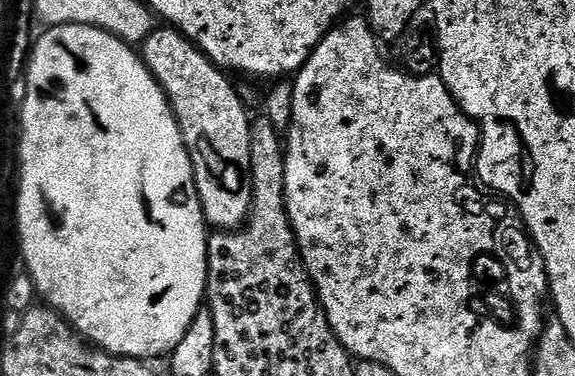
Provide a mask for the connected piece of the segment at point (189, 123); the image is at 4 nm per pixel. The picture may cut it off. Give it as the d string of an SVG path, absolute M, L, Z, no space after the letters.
M158 27L155 29L147 41L142 44L142 58L144 64L148 66L149 73L159 81L160 87L163 88L164 94L167 96L168 102L172 106L172 111L179 121L180 132L183 134L184 143L187 145L188 153L191 157L193 179L196 183L196 188L198 189L205 222L215 230L237 230L247 222L248 214L252 210L253 195L252 162L250 161L250 129L252 128L252 124L248 109L244 106L239 95L239 90L235 85L233 87L229 81L231 78L221 68L217 67L199 47L189 42L180 31L177 31L173 27Z

